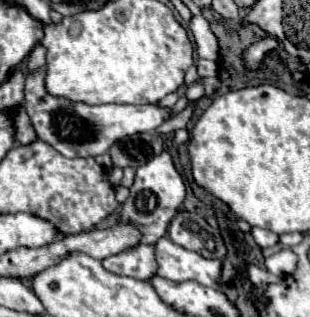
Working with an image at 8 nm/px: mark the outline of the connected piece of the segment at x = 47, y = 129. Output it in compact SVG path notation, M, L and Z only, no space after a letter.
M37 70L35 74L27 74L27 86L25 86L25 98L27 98L27 112L31 118L31 124L37 132L37 138L53 146L63 156L75 158L75 156L99 156L105 154L107 148L121 138L139 134L139 132L151 132L157 126L161 126L169 118L169 110L159 108L155 104L147 106L123 106L123 104L101 104L101 106L89 106L83 102L69 102L65 98L55 98L47 94L43 84L45 70Z

